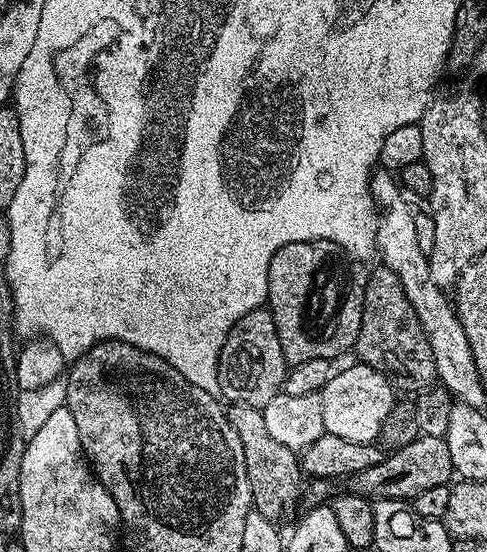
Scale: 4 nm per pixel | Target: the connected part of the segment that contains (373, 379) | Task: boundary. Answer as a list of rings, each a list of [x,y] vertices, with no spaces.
[[[352,363],[352,367],[347,367],[344,371],[336,370],[319,392],[325,432],[333,437],[345,437],[345,441],[350,443],[373,443],[378,440],[381,425],[385,425],[385,417],[389,417],[395,407],[397,396],[391,388],[392,380],[384,372],[373,369],[366,363]]]

